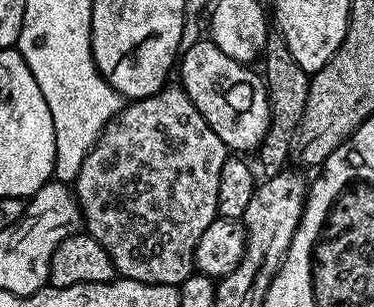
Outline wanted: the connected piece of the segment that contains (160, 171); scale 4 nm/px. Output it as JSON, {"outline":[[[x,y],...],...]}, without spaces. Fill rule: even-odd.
{"outline":[[[167,84],[150,97],[131,100],[104,127],[104,131],[96,139],[92,151],[84,159],[78,172],[78,178],[72,183],[74,195],[78,198],[78,206],[82,208],[85,232],[94,237],[96,243],[100,243],[100,247],[104,247],[104,251],[108,251],[115,270],[123,278],[142,281],[145,285],[173,285],[175,287],[182,285],[184,279],[188,279],[188,275],[195,272],[194,252],[208,223],[212,223],[218,216],[220,167],[224,167],[227,156],[228,150],[226,144],[220,139],[220,135],[216,135],[216,131],[212,131],[212,127],[208,127],[208,123],[204,123],[204,115],[200,115],[200,111],[196,111],[192,99],[188,99],[188,95],[177,84]]]}

